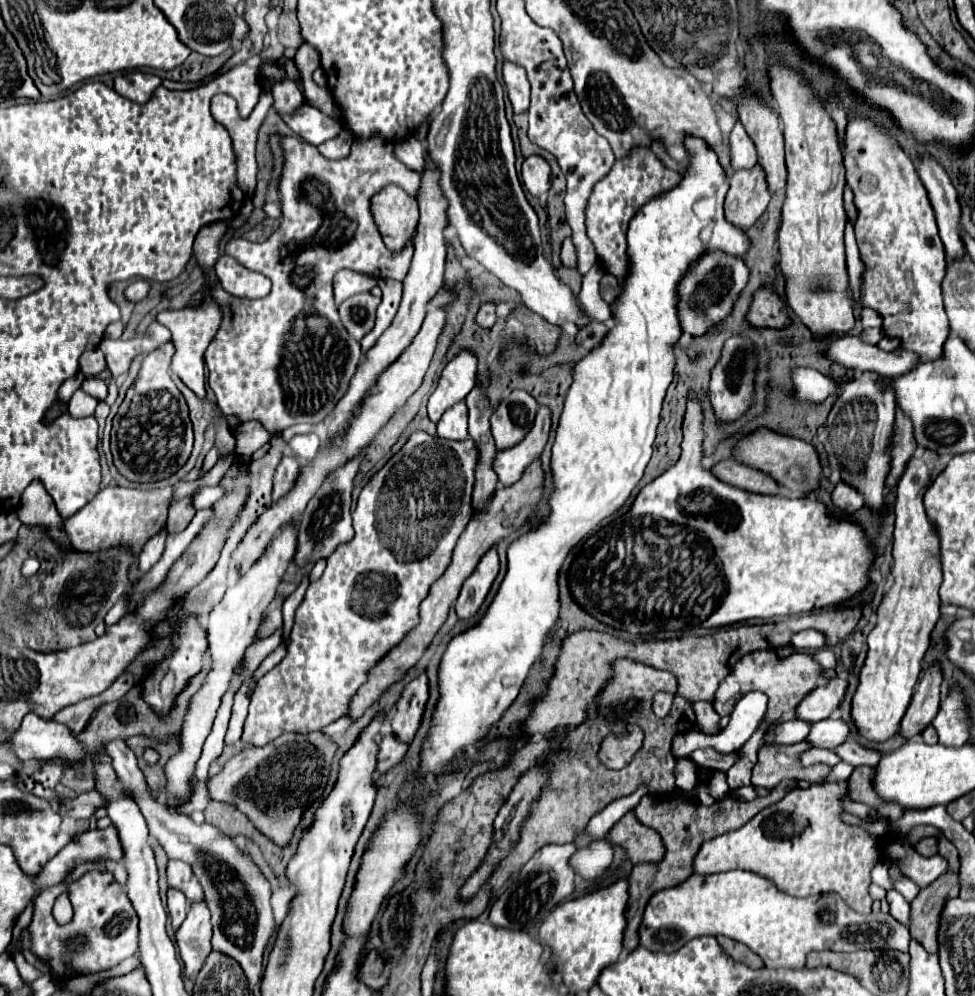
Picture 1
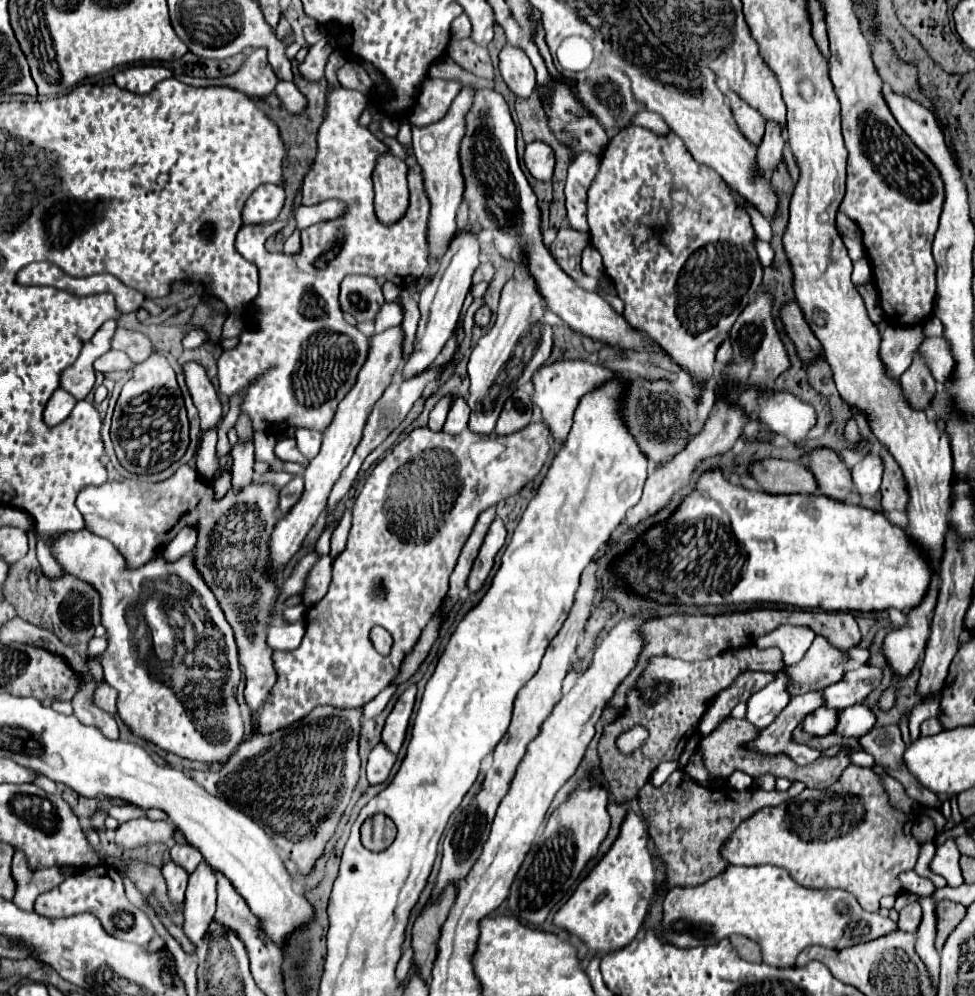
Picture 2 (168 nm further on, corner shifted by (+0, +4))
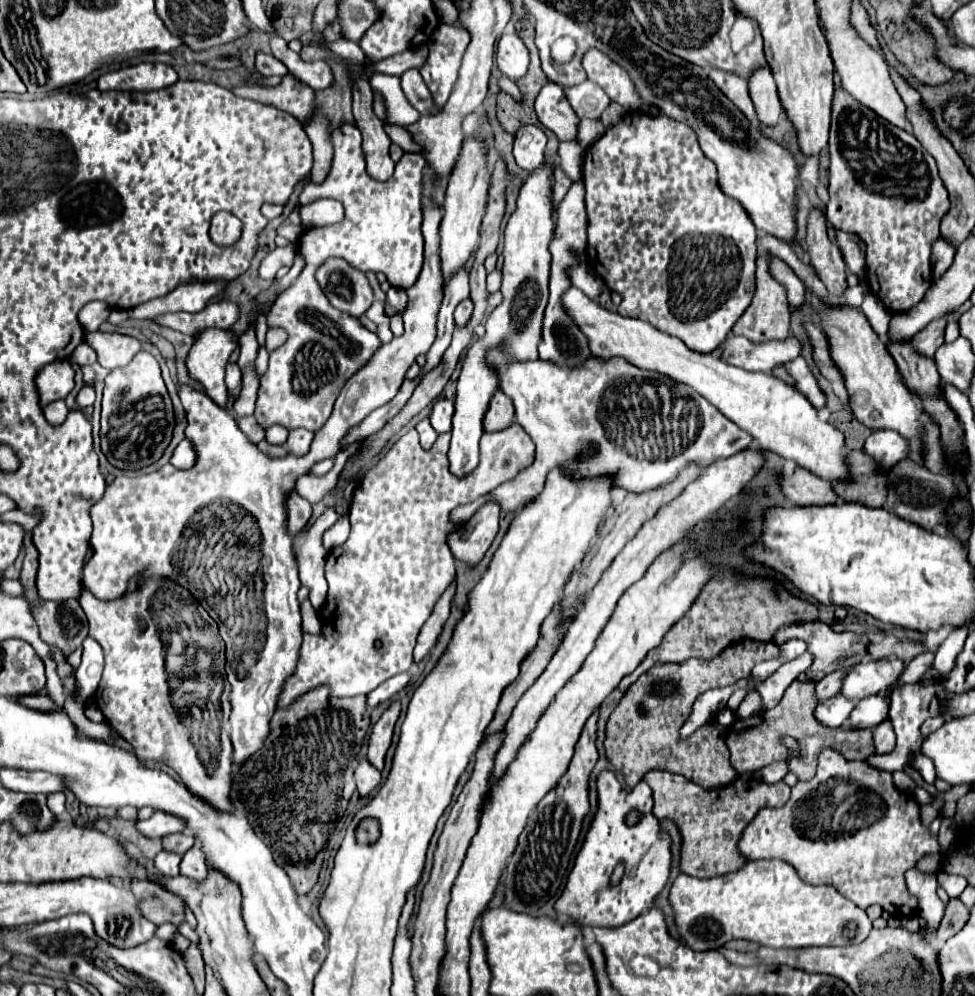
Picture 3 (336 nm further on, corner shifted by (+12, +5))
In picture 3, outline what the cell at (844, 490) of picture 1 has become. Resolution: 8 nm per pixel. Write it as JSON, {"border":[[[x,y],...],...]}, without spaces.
{"border":[[[879,429],[865,441],[865,453],[871,455],[881,467],[889,467],[909,457],[909,441],[899,437],[897,431]]]}

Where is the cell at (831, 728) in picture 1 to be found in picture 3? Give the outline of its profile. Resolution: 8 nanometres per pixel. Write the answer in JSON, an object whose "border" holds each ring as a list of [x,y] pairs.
{"border":[[[871,695],[857,703],[851,713],[851,725],[857,729],[877,727],[881,721],[889,717],[889,701],[883,695]]]}

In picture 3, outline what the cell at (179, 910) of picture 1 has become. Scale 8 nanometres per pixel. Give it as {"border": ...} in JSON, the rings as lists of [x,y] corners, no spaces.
{"border":[[[161,851],[157,853],[157,857],[153,859],[155,863],[155,869],[161,871],[163,875],[179,875],[179,863],[181,863],[181,855],[177,853],[169,853],[169,851]]]}

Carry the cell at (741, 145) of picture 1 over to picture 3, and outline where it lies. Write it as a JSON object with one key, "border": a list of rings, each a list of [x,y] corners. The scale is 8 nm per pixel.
{"border":[[[709,69],[709,79],[749,117],[749,121],[755,119],[755,109],[747,91],[747,81],[743,77],[737,77],[735,73],[725,73],[719,69]]]}

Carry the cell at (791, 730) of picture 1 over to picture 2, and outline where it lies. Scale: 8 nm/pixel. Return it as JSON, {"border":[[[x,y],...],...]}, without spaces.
{"border":[[[821,706],[821,710],[813,710],[813,714],[809,714],[809,718],[805,718],[803,730],[813,736],[825,736],[825,734],[833,732],[835,724],[837,724],[837,710],[829,710],[829,708]]]}

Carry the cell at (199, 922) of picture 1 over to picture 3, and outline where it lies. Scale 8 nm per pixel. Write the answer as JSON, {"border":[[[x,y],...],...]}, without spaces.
{"border":[[[197,843],[183,855],[181,861],[181,873],[195,879],[195,881],[203,881],[207,877],[207,865],[205,865],[205,853],[201,853],[201,849],[197,849]]]}

